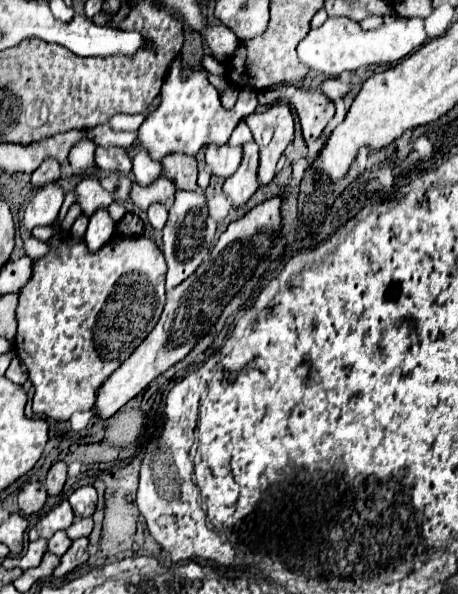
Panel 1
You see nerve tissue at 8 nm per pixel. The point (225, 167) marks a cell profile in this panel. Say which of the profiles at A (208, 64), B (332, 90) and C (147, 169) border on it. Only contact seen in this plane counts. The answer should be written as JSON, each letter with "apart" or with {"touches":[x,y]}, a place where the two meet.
{"A":"apart","B":"apart","C":"apart"}

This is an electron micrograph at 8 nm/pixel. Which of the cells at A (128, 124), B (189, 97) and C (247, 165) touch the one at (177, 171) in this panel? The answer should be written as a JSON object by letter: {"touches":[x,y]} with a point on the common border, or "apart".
{"A":"apart","B":{"touches":[178,151]},"C":"apart"}

